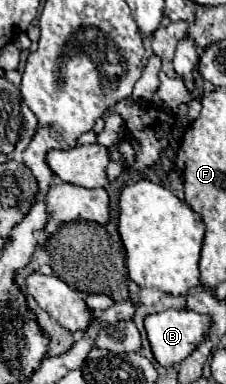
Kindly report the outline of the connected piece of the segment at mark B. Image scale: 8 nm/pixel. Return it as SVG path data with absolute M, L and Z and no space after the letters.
M168 309L164 313L156 313L156 315L148 315L144 319L144 327L146 327L146 335L154 353L154 359L162 365L162 367L178 367L180 361L184 357L188 357L188 353L192 353L192 349L196 349L196 345L200 341L204 341L204 335L210 329L210 319L206 315L194 313L194 311L176 311L176 309Z

